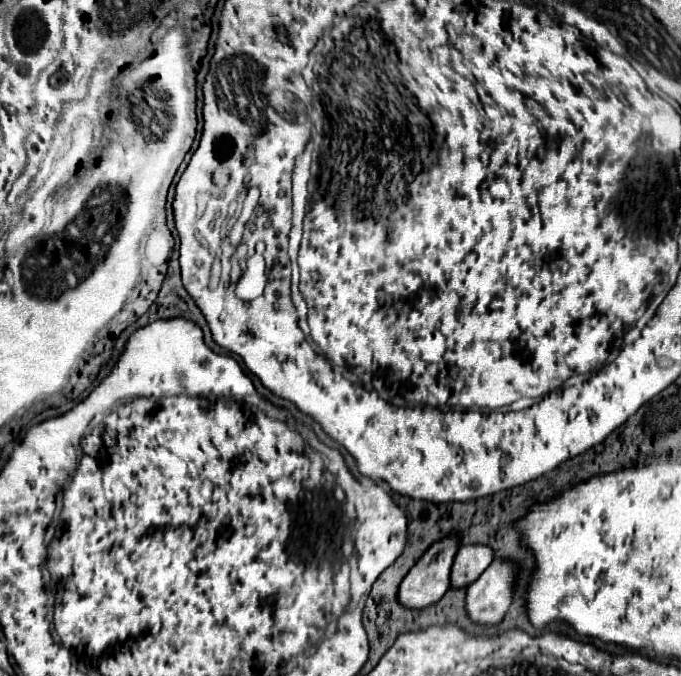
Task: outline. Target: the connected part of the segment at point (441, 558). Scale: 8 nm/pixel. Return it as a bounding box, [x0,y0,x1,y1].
[399,535,459,609]

